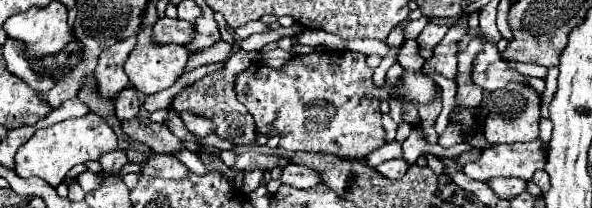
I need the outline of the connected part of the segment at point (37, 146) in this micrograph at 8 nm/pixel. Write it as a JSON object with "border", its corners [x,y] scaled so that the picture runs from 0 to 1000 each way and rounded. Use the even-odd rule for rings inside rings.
{"border":[[[149,543],[132,572],[111,572],[78,620],[61,620],[61,639],[27,726],[27,832],[34,851],[71,851],[78,880],[95,899],[105,880],[115,813],[128,784],[162,774],[169,745],[196,716],[196,639],[166,553]]]}

